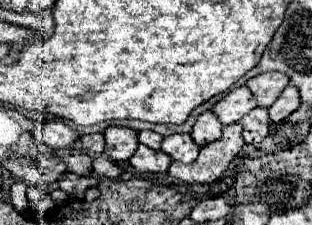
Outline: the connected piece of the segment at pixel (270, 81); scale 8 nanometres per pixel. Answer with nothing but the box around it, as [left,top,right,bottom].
[246,73,288,107]

